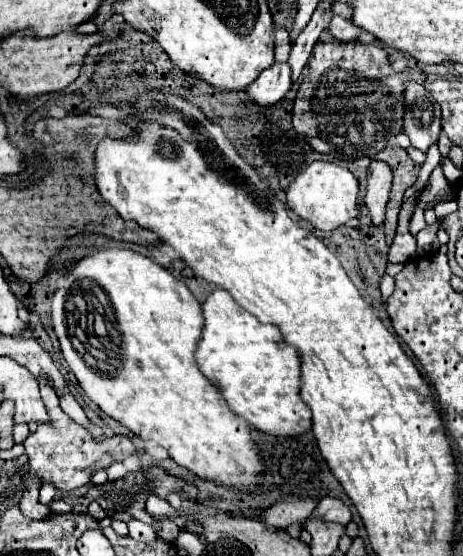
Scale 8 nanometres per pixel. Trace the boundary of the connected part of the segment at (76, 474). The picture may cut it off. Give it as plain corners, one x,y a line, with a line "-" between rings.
43,379
43,383
39,383
39,389
41,389
41,399
49,413
49,421
41,423
35,433
29,433
29,437
23,443
27,459
29,459
27,465
31,465
29,475
39,475
43,481
55,483
57,489
71,491
75,487
87,485
91,481
91,475
97,469
109,467
111,461
123,461
125,457
137,453
135,443
127,435
107,437
105,443
101,443
101,445
95,443
93,437
81,425
77,425
67,413
63,413
61,405
59,405
59,397
55,395
55,391
47,379

